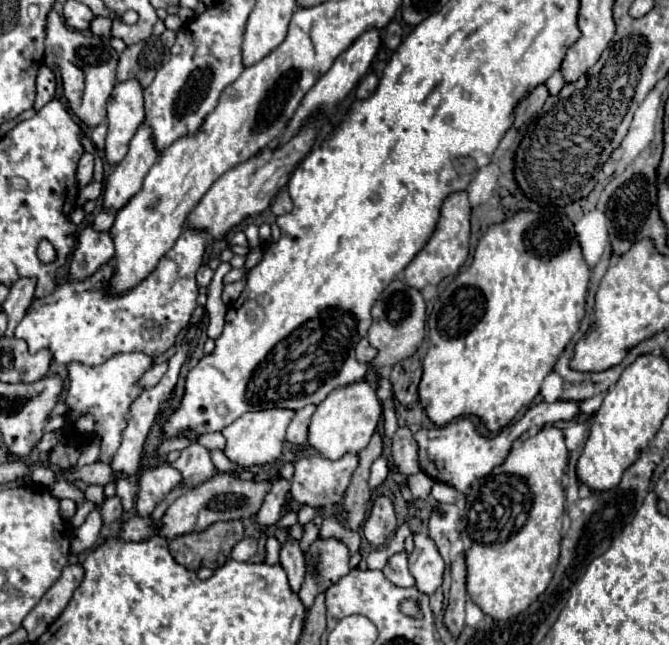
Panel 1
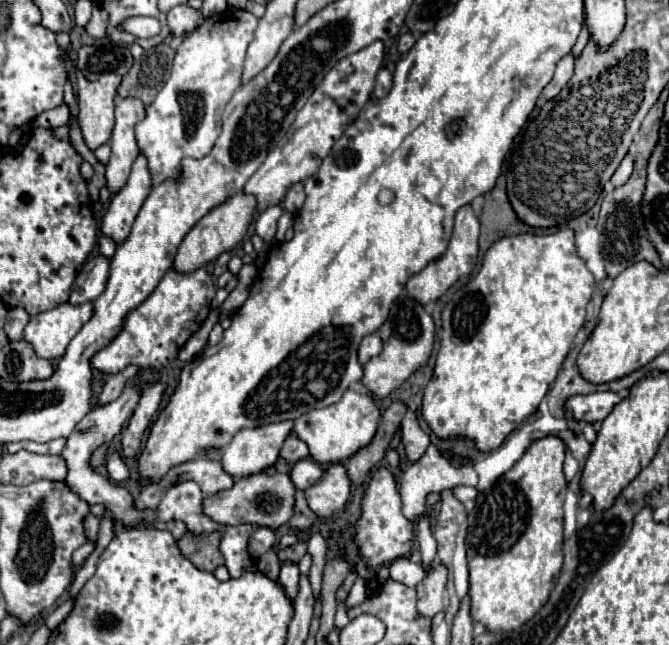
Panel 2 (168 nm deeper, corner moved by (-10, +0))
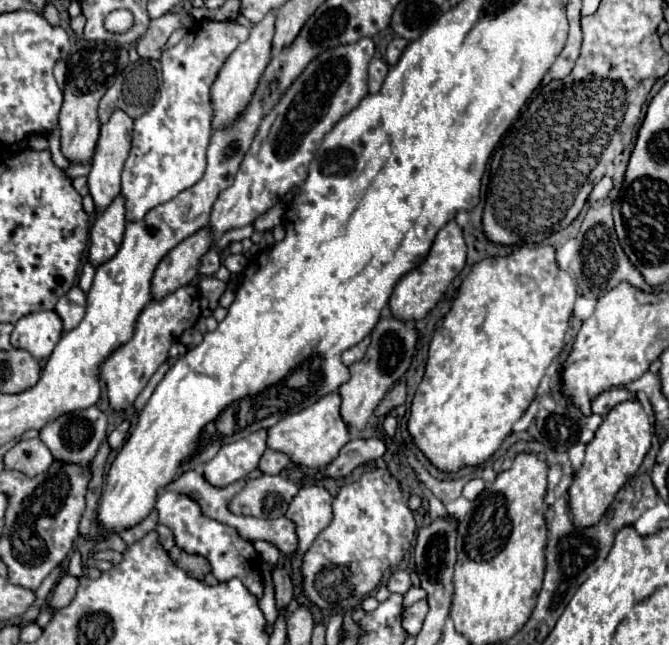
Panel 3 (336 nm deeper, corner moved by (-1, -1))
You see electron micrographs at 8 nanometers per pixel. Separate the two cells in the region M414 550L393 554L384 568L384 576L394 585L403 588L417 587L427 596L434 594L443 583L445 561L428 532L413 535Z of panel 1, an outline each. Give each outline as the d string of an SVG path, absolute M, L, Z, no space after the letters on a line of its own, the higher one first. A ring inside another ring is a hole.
M428 532L413 535L414 550L409 553L409 568L415 587L427 596L434 594L443 583L445 561Z
M405 550L393 554L381 571L388 581L398 587L415 587L415 580L409 568L409 553Z

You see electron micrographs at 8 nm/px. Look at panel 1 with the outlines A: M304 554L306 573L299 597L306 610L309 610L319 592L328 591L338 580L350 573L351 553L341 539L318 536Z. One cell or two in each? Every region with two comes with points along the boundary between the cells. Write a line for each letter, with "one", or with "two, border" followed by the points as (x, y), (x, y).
A: one

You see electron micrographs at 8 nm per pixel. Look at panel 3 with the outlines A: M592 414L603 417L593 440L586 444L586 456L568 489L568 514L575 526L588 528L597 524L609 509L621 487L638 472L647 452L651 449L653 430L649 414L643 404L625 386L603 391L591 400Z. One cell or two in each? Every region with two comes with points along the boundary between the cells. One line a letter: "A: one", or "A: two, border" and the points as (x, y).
A: two, border (636, 398), (624, 399), (617, 403), (603, 417)

